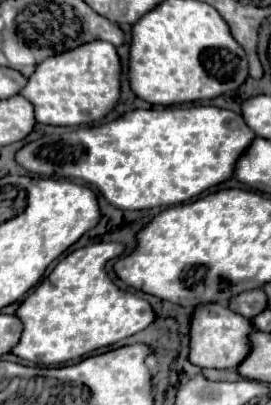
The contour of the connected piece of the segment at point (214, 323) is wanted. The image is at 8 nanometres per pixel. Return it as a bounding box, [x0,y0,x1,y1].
[188,302,252,370]

